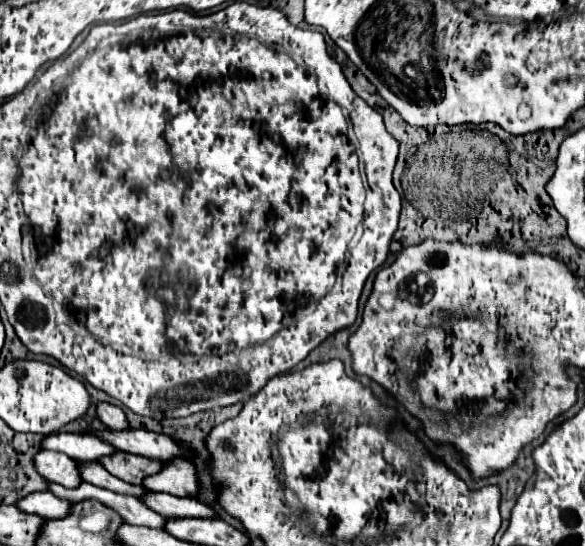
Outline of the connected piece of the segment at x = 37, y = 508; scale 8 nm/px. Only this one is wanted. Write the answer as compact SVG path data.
M35 492L27 498L19 500L17 506L31 514L39 514L43 518L65 518L71 514L71 502L55 496L53 492Z

